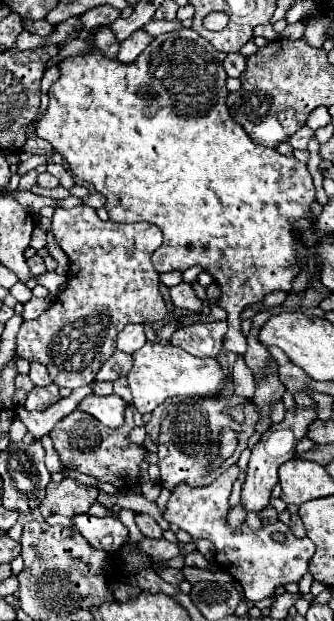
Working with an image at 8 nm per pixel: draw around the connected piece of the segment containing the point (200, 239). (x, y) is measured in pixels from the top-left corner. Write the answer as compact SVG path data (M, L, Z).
M182 27L174 33L158 35L146 47L146 53L142 53L142 57L138 57L138 61L132 61L130 65L120 65L118 59L106 59L106 55L102 55L96 47L84 51L82 55L66 57L58 63L60 77L58 77L58 81L52 83L52 87L48 91L50 105L48 105L46 115L40 119L40 123L36 127L36 135L40 139L46 139L54 147L54 151L60 153L68 161L68 165L70 165L70 169L76 177L90 183L98 193L102 193L106 197L106 211L108 211L112 221L116 221L116 223L148 221L148 223L154 223L156 227L162 229L164 241L156 249L156 253L152 255L152 263L154 263L158 273L166 273L166 271L174 271L174 269L180 269L183 272L184 269L188 269L192 265L202 265L216 279L216 283L224 291L224 295L220 297L220 307L228 313L228 319L226 319L228 330L224 349L244 357L246 339L244 339L241 331L240 314L244 311L246 305L260 303L272 291L278 291L278 289L290 291L292 289L292 279L298 275L300 267L296 263L298 241L292 233L290 219L306 215L310 203L314 201L314 185L312 185L312 177L310 177L304 163L300 163L294 157L280 155L276 149L254 143L246 135L242 125L234 123L234 119L230 117L230 111L226 107L228 89L226 89L226 71L224 71L224 65L222 65L224 57L226 57L226 53L216 51L204 37L200 37L194 29L186 29L186 27Z

